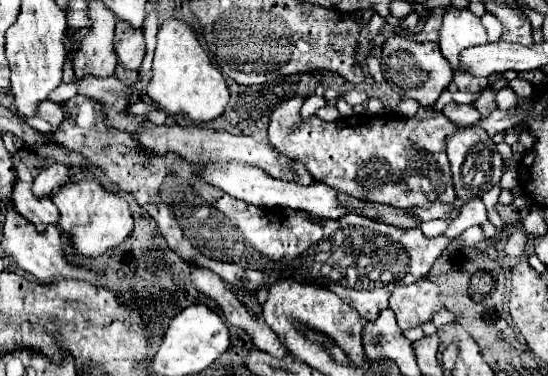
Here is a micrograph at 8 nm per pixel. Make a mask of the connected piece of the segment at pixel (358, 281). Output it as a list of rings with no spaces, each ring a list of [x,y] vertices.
[[[73,96],[71,100],[63,102],[63,112],[67,112],[63,124],[59,124],[55,132],[51,132],[51,140],[57,146],[83,154],[87,160],[91,160],[95,168],[103,170],[103,174],[121,192],[133,194],[137,204],[157,222],[159,232],[167,240],[169,248],[175,250],[183,260],[195,260],[195,264],[213,270],[225,282],[243,286],[247,290],[255,290],[259,284],[271,284],[277,278],[295,276],[301,282],[333,288],[333,292],[337,292],[337,296],[343,298],[345,304],[355,308],[365,320],[373,320],[379,316],[383,308],[389,306],[387,300],[397,286],[413,284],[425,278],[431,266],[435,264],[435,260],[447,248],[447,244],[455,240],[443,234],[435,238],[425,238],[419,228],[401,230],[389,224],[373,222],[359,214],[347,214],[339,220],[321,220],[315,224],[309,220],[307,212],[295,212],[293,216],[285,216],[281,212],[277,214],[275,210],[251,206],[245,200],[233,200],[233,196],[227,196],[219,188],[201,184],[193,172],[195,168],[203,168],[205,164],[189,164],[175,154],[153,156],[153,154],[139,152],[137,142],[127,132],[105,126],[97,102],[85,96]]]

